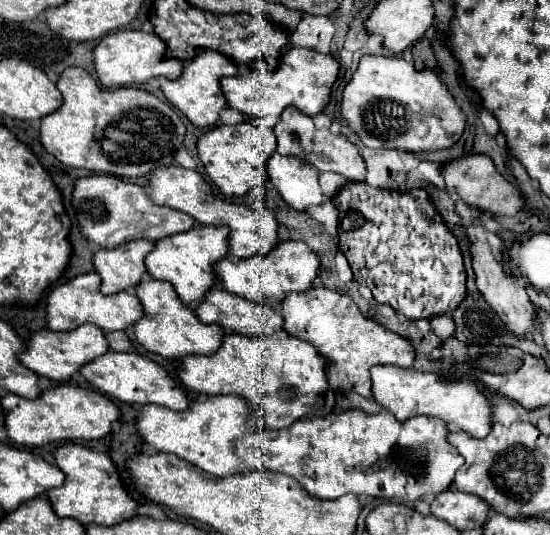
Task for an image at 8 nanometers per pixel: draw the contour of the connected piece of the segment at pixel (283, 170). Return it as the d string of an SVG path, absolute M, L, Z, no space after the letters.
M274 153L268 161L268 177L282 199L298 211L322 203L318 171L302 157Z

